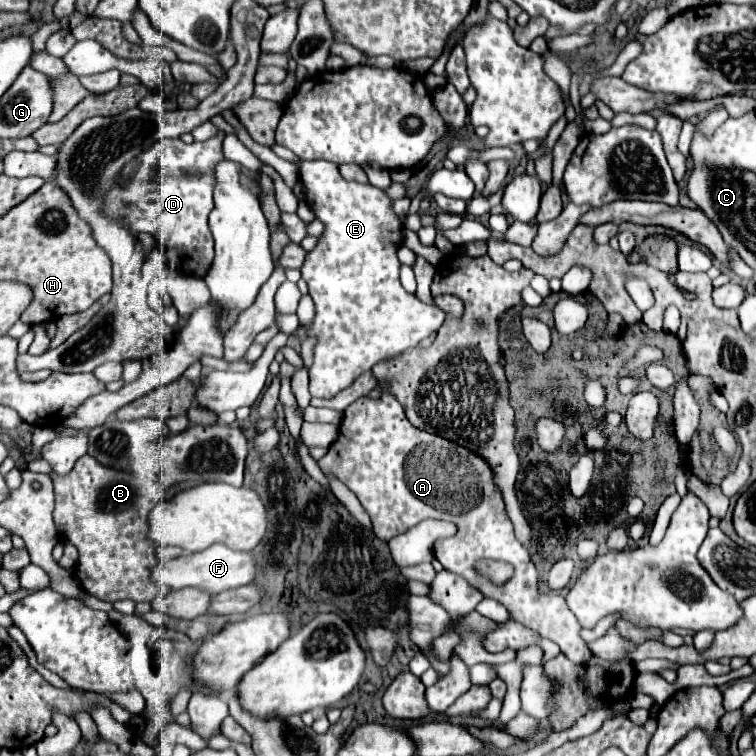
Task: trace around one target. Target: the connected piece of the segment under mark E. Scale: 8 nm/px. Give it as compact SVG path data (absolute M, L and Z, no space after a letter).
M326 160L302 162L300 180L306 188L308 206L314 210L316 218L326 224L326 230L318 246L306 256L301 268L301 277L306 281L308 293L316 307L316 318L308 330L298 332L298 338L314 336L318 340L314 348L314 364L310 368L310 394L316 398L334 398L376 362L396 356L406 348L418 346L420 340L428 338L442 326L446 314L436 306L420 302L414 294L402 288L400 262L396 256L402 242L402 224L390 210L392 200L384 194L384 190L370 184L344 180L338 166Z

